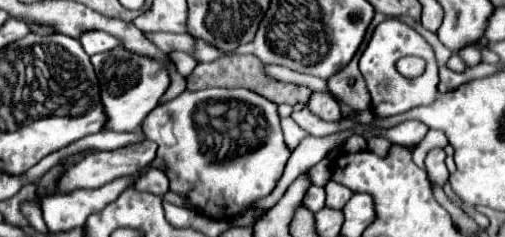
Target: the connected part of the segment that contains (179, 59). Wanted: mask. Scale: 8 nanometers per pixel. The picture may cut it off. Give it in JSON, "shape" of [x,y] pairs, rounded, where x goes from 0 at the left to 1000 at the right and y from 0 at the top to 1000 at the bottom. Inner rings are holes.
{"shape":[[[343,215],[335,228],[350,300],[364,325],[372,325],[390,274],[390,257],[358,215]]]}

